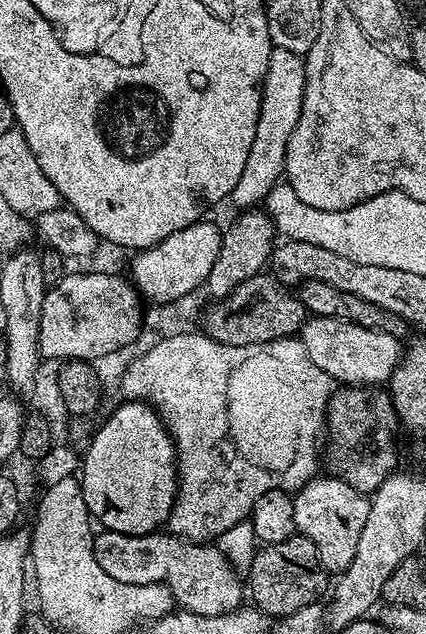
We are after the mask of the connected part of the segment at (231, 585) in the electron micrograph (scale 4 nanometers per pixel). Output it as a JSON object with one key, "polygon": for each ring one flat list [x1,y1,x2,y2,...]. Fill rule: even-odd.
{"polygon":[[101,530,94,538,94,559,113,580,130,586,164,583,170,588,171,598,180,609,197,615,225,615,238,609,245,598,238,571,220,547,191,542,170,532,129,534]]}

